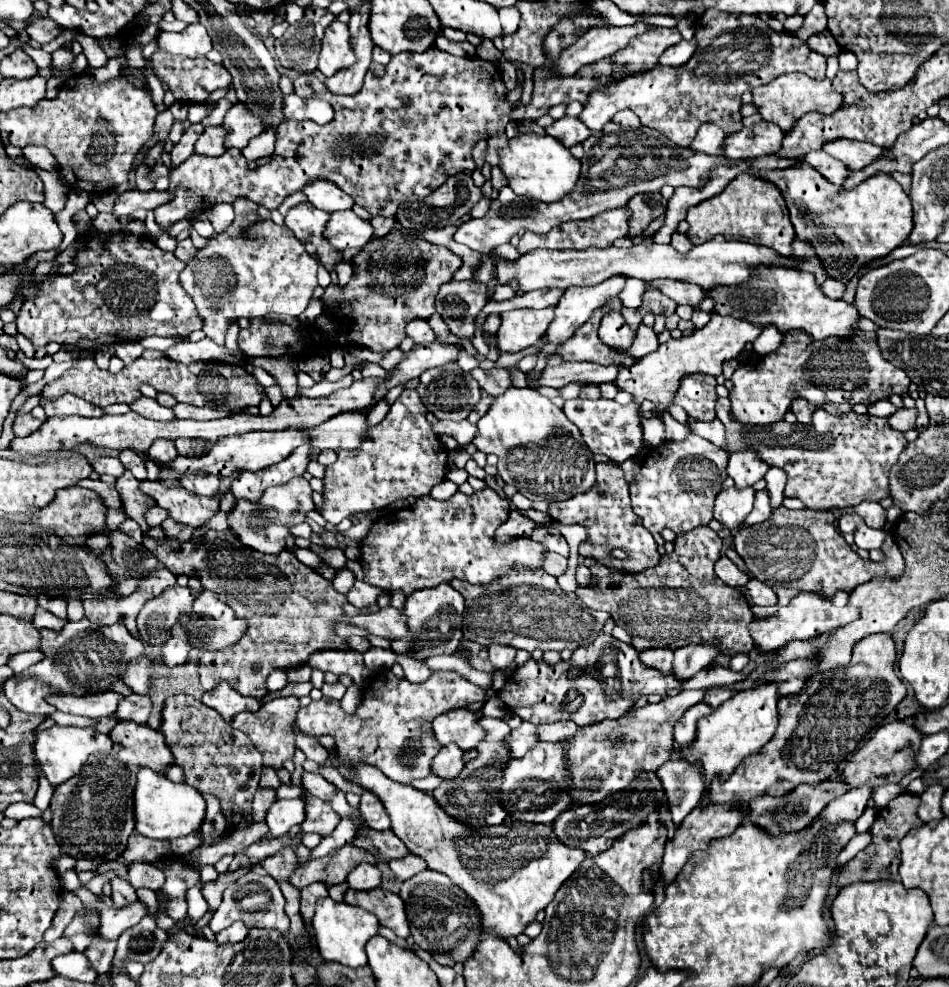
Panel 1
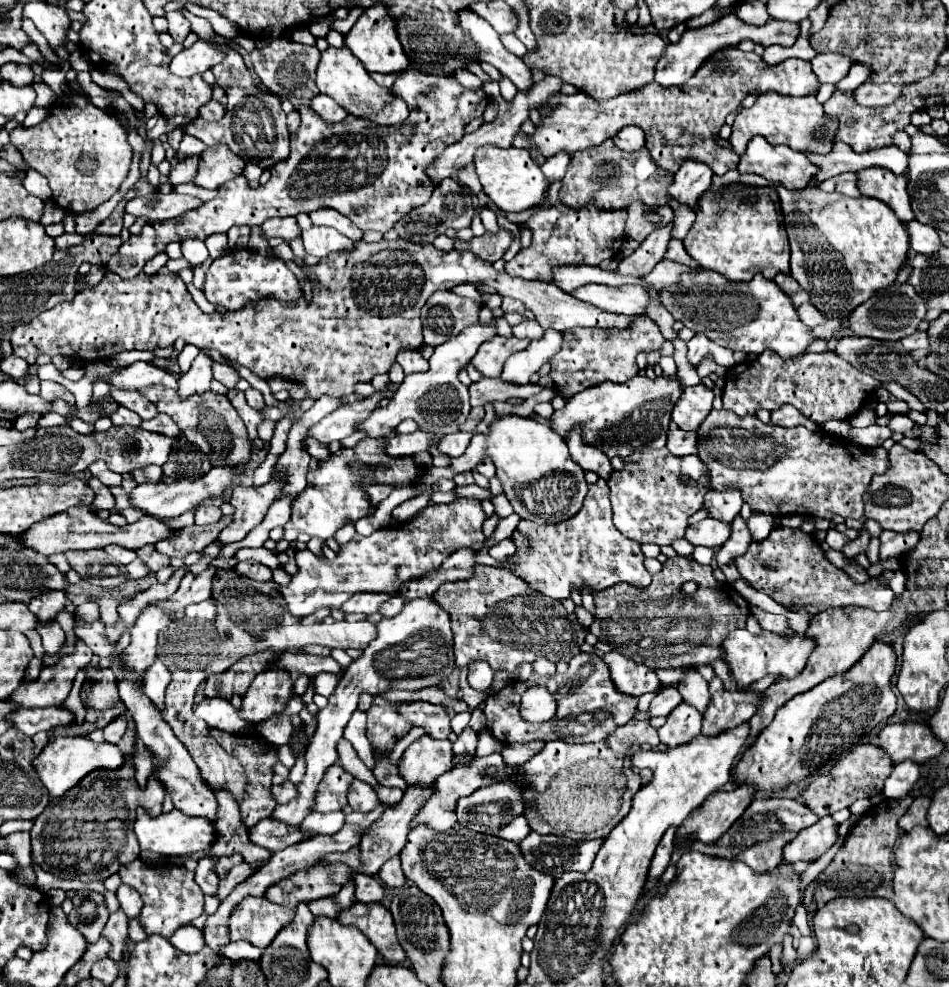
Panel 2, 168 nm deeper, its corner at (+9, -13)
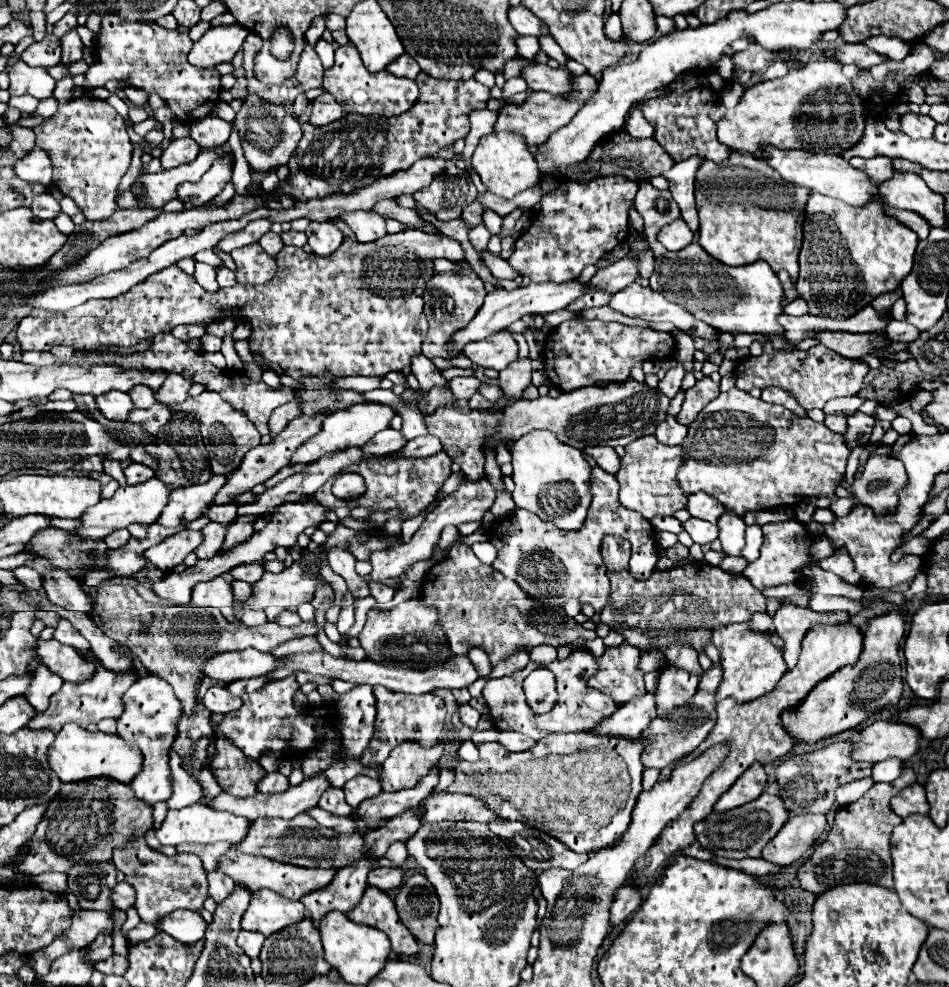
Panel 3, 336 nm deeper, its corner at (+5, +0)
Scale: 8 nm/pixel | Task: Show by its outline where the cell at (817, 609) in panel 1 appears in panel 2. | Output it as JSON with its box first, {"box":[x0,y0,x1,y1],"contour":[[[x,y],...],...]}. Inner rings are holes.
{"box":[722,629,816,689],"contour":[[[736,629],[734,633],[730,633],[730,637],[726,637],[726,645],[722,647],[726,649],[726,663],[738,681],[738,689],[744,689],[770,673],[782,677],[796,677],[804,669],[810,653],[816,647],[816,641],[796,631],[786,637],[774,631],[760,631],[758,635],[752,635],[746,629]]]}

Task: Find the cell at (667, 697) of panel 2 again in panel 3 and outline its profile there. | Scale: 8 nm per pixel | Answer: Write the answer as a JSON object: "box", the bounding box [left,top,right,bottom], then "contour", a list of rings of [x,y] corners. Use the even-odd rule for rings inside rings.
{"box":[590,692,654,738],"contour":[[[646,692],[640,700],[620,706],[612,716],[604,718],[590,732],[596,736],[614,736],[614,738],[638,738],[646,724],[654,718],[654,694]]]}

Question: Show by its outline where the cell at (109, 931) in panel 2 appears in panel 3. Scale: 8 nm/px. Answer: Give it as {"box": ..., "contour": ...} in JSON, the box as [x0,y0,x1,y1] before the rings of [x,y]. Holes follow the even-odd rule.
{"box":[86,936,112,964],"contour":[[[98,936],[98,940],[94,940],[94,944],[88,946],[88,954],[86,954],[86,962],[96,964],[100,960],[106,960],[112,956],[112,938],[108,936]]]}

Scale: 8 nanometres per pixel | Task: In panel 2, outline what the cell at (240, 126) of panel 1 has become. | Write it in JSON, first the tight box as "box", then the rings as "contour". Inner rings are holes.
{"box":[194,143,244,189],"contour":[[[218,143],[202,153],[200,171],[194,183],[204,189],[218,189],[218,185],[230,181],[230,177],[240,175],[242,169],[244,169],[244,161],[238,155],[234,155],[228,149],[228,145]]]}

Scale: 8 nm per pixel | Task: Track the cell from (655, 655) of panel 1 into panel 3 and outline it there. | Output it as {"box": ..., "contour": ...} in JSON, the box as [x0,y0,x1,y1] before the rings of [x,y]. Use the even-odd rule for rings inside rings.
{"box":[588,642,646,704],"contour":[[[624,642],[616,648],[606,648],[598,660],[598,670],[590,676],[588,686],[608,694],[616,704],[626,704],[646,692],[642,672],[638,670],[642,650]]]}

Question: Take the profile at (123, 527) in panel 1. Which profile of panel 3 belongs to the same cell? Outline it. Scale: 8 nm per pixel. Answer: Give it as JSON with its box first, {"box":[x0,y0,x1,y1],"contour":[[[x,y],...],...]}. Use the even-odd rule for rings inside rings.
{"box":[104,530,130,550],"contour":[[[118,530],[118,532],[114,532],[114,534],[110,534],[110,536],[104,538],[104,542],[106,542],[106,546],[108,546],[110,550],[124,546],[128,540],[130,540],[130,532],[128,532],[128,530]]]}

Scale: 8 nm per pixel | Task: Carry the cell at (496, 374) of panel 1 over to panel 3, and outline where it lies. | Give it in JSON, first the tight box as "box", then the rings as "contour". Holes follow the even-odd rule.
{"box":[450,376,480,400],"contour":[[[468,376],[468,378],[452,378],[450,380],[450,390],[454,392],[454,396],[458,400],[470,400],[474,396],[474,392],[478,390],[480,380],[476,376]]]}

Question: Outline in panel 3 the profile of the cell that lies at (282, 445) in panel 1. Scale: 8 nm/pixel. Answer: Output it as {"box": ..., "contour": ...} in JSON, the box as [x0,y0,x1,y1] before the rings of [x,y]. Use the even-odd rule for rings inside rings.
{"box":[70,478,170,542],"contour":[[[152,478],[152,480],[148,480],[144,484],[136,484],[136,486],[120,486],[112,498],[100,500],[96,506],[86,508],[84,514],[80,516],[82,524],[70,534],[76,534],[80,540],[98,542],[116,530],[128,528],[134,522],[142,524],[142,526],[150,526],[162,514],[162,508],[166,506],[168,498],[170,498],[170,488],[166,484],[162,484],[158,478]]]}

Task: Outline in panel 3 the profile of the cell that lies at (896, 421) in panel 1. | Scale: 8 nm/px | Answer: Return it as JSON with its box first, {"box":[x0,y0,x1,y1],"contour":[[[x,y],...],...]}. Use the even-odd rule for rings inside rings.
{"box":[844,412,874,448],"contour":[[[856,412],[852,416],[848,416],[848,428],[844,432],[844,440],[848,444],[848,448],[856,448],[856,446],[866,446],[868,436],[872,434],[872,426],[874,426],[874,418],[862,412]]]}

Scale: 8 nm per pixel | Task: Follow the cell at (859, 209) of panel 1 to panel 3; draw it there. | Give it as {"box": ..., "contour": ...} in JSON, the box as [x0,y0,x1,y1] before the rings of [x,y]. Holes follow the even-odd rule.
{"box":[796,194,918,318],"contour":[[[810,194],[800,252],[800,278],[796,292],[808,302],[808,314],[848,318],[874,298],[894,292],[910,274],[918,236],[904,224],[888,218],[882,204],[850,208],[840,200]],[[832,304],[832,306],[820,306]]]}

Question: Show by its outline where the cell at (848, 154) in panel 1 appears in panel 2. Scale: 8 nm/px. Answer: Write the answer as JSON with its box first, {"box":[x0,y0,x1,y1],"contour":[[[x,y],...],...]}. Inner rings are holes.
{"box":[856,169,914,223],"contour":[[[862,169],[856,173],[858,175],[858,189],[866,197],[874,197],[884,201],[900,221],[908,223],[914,219],[914,213],[910,209],[910,197],[906,191],[906,177],[894,175],[888,169]]]}

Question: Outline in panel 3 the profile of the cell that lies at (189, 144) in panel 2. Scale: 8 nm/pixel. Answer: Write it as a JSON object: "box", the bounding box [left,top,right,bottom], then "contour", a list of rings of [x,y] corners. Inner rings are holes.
{"box":[192,116,232,146],"contour":[[[208,116],[206,120],[196,120],[192,126],[192,138],[196,140],[198,146],[220,146],[228,140],[232,124],[228,124],[226,120],[218,118],[218,116]]]}

